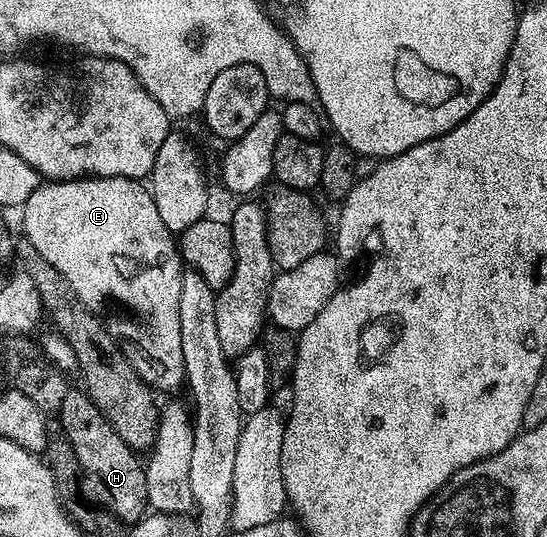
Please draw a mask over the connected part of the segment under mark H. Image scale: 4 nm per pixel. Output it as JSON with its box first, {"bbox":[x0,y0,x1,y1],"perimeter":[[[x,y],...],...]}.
{"bbox":[57,388,148,519],"perimeter":[[[82,388],[67,389],[57,406],[59,412],[59,425],[62,436],[66,437],[71,445],[71,457],[79,464],[79,489],[83,492],[82,500],[108,513],[114,513],[120,519],[138,518],[148,504],[146,495],[146,473],[144,462],[138,461],[136,450],[129,448],[117,435],[117,431],[108,423],[101,410],[91,402],[90,397]]]}

